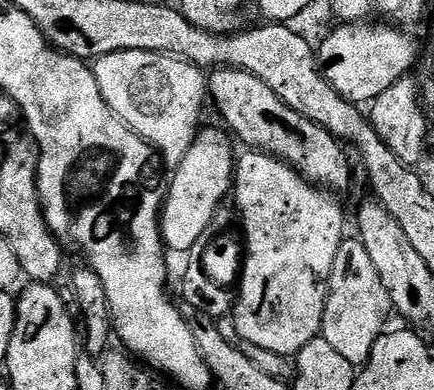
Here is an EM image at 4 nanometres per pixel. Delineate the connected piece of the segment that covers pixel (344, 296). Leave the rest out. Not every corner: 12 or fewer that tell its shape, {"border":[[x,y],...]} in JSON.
{"border":[[357,239],[336,251],[320,335],[361,367],[392,317]]}

